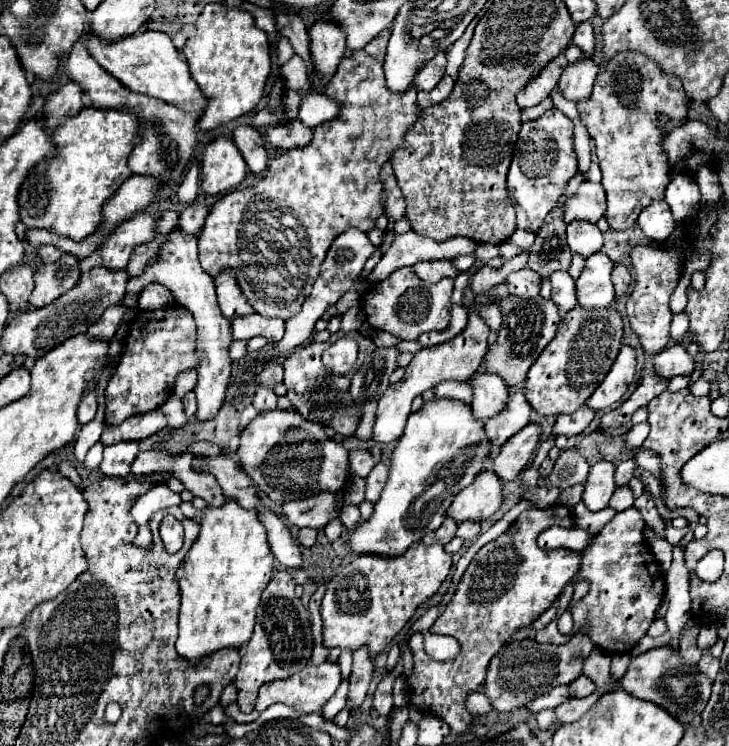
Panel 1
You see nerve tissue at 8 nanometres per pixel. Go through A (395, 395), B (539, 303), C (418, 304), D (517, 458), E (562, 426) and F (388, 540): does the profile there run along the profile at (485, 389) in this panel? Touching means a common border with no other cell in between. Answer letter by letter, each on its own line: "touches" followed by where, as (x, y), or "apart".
A: touches (474, 372)
B: touches (497, 374)
C: apart
D: apart
E: apart
F: touches (473, 413)

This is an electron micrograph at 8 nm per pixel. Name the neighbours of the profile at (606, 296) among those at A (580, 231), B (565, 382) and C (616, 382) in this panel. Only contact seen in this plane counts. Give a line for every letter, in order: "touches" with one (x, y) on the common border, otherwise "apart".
A: touches (592, 254)
B: touches (593, 310)
C: apart

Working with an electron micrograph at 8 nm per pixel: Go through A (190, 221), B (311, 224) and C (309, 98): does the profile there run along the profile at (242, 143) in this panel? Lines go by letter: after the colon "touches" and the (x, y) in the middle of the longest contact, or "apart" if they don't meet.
A: apart
B: touches (265, 171)
C: apart

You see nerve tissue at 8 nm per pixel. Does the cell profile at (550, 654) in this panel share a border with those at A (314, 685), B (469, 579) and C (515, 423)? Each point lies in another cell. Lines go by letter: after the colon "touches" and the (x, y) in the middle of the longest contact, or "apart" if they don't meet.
A: apart
B: touches (489, 662)
C: apart

